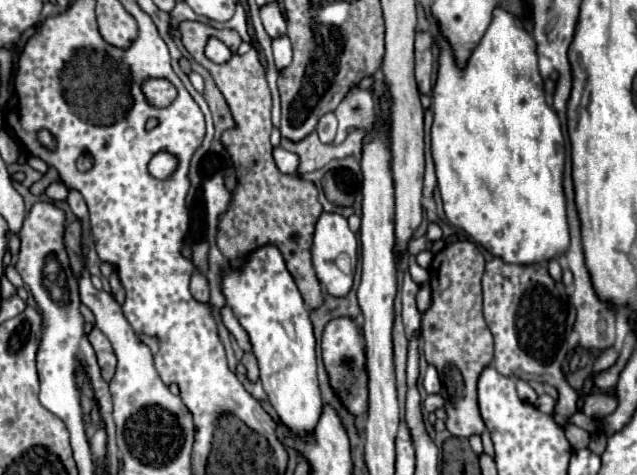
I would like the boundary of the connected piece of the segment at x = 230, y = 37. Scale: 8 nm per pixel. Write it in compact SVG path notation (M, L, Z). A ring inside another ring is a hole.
M183 20L179 22L179 32L181 32L181 42L187 48L187 52L215 80L235 120L235 128L225 130L221 136L221 144L231 156L239 182L233 190L229 208L219 216L219 230L217 230L219 250L223 252L227 260L237 264L239 258L243 258L247 252L255 250L257 246L275 244L281 250L287 270L295 278L295 284L301 290L305 304L309 308L319 308L321 306L321 284L311 264L311 242L313 242L317 218L323 212L323 208L317 200L315 184L307 180L299 180L297 176L285 176L275 166L273 146L269 142L269 136L273 130L271 92L267 88L265 68L259 62L257 50L251 48L251 52L247 52L245 56L239 56L237 48L241 44L241 38L235 30L217 30L203 22ZM209 36L219 38L227 48L231 48L231 58L225 64L215 64L203 54L205 42Z

